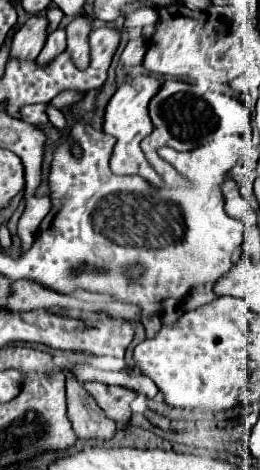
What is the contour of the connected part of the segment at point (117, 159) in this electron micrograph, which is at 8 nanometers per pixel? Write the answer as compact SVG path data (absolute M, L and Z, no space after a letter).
M142 74L142 76L132 78L130 82L124 82L116 90L112 100L108 102L106 116L104 116L104 132L112 134L116 138L114 154L112 154L112 160L110 160L112 172L114 174L138 174L138 176L146 178L148 182L152 182L154 186L164 186L164 182L160 182L160 176L156 174L156 170L144 158L144 152L140 150L140 142L154 128L152 120L150 120L150 114L148 114L148 102L154 98L154 94L160 90L160 86L162 86L162 80L158 80L150 74Z

